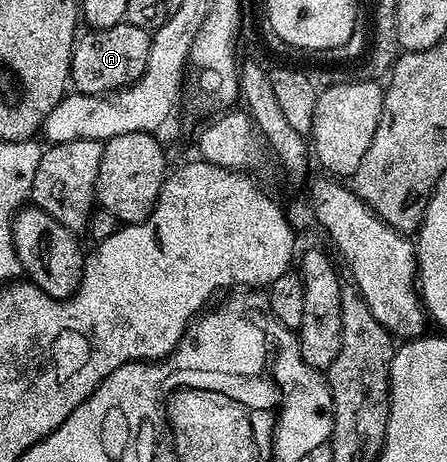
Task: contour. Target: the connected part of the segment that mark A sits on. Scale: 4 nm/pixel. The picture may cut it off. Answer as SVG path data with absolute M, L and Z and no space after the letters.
M126 23L117 27L87 31L76 40L71 53L71 80L76 93L113 93L117 89L133 84L145 71L149 59L151 34L141 27Z

